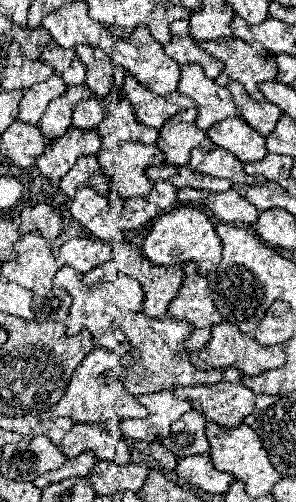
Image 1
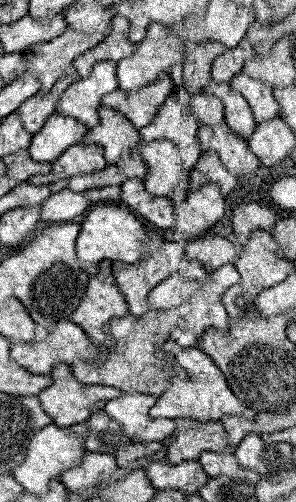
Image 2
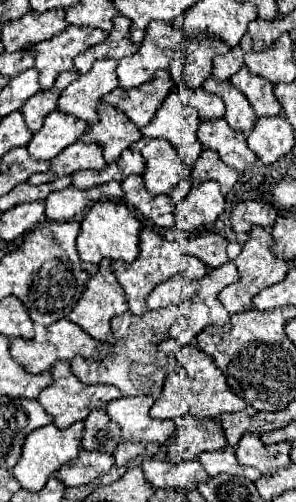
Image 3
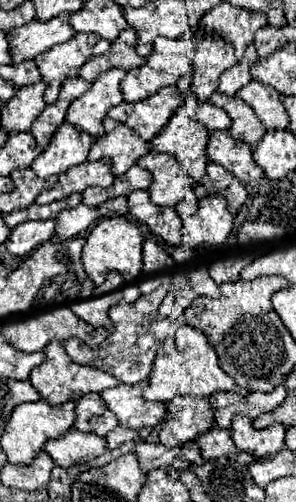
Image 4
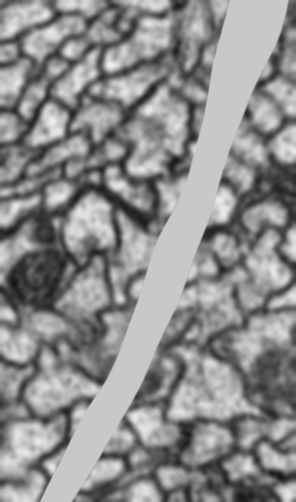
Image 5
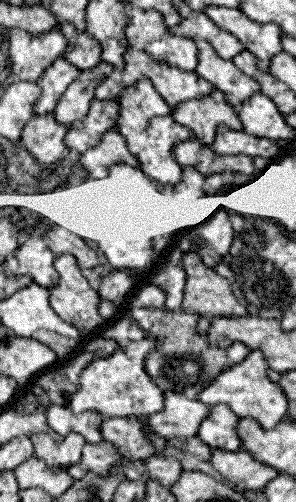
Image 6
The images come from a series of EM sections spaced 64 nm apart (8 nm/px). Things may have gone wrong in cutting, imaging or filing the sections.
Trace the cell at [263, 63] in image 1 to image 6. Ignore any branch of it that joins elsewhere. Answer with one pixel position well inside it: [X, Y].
[263, 41]

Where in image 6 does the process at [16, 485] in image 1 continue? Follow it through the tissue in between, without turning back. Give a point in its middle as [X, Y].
[35, 473]

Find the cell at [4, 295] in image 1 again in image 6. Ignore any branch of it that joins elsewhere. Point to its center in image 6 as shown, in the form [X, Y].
[30, 308]

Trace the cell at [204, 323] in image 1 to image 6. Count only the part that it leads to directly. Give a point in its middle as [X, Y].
[207, 293]

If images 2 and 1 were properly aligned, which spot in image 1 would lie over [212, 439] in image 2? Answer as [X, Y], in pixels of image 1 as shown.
[83, 439]

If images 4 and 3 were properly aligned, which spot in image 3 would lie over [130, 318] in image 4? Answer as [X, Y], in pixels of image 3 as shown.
[134, 330]

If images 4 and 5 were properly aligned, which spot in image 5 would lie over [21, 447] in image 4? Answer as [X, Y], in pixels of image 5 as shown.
[20, 467]

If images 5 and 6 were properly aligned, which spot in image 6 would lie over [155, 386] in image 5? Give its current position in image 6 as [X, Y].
[172, 379]

